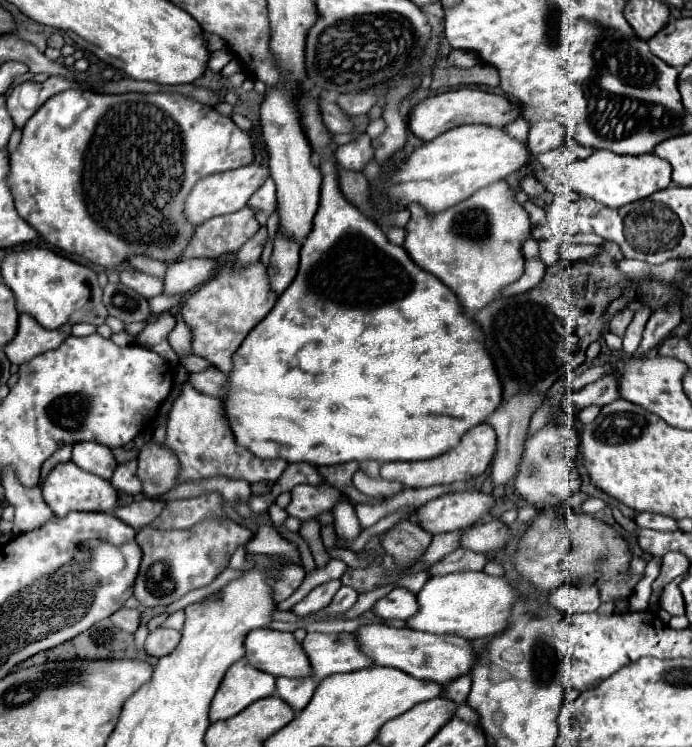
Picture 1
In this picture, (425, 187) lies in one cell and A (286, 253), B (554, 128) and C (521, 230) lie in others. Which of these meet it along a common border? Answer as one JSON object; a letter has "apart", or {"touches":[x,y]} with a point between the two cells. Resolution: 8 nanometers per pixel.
{"A":"apart","B":{"touches":[529,149]},"C":{"touches":[454,204]}}

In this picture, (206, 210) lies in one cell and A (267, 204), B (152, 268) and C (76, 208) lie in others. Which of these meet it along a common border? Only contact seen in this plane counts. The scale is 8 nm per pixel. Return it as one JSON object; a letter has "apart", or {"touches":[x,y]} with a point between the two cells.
{"A":{"touches":[256,190]},"B":"apart","C":{"touches":[197,182]}}

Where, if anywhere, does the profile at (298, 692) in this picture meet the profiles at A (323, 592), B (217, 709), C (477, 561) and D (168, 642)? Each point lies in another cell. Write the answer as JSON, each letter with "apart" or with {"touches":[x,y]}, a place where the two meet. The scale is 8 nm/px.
{"A":"apart","B":{"touches":[275,687]},"C":"apart","D":"apart"}

